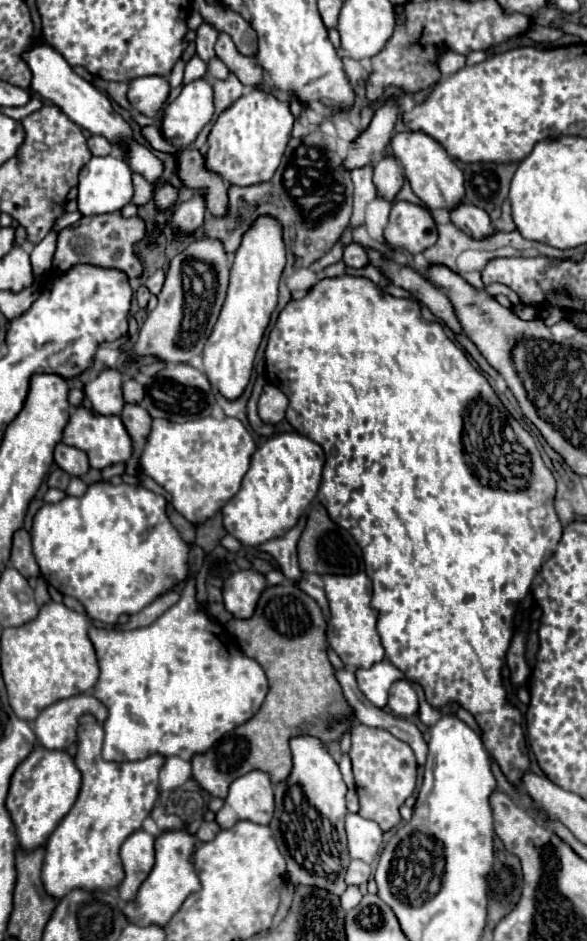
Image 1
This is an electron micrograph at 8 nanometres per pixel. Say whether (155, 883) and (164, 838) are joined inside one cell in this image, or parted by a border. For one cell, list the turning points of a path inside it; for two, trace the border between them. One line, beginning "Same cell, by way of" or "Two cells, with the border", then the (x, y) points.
Same cell, by way of (164, 861)

